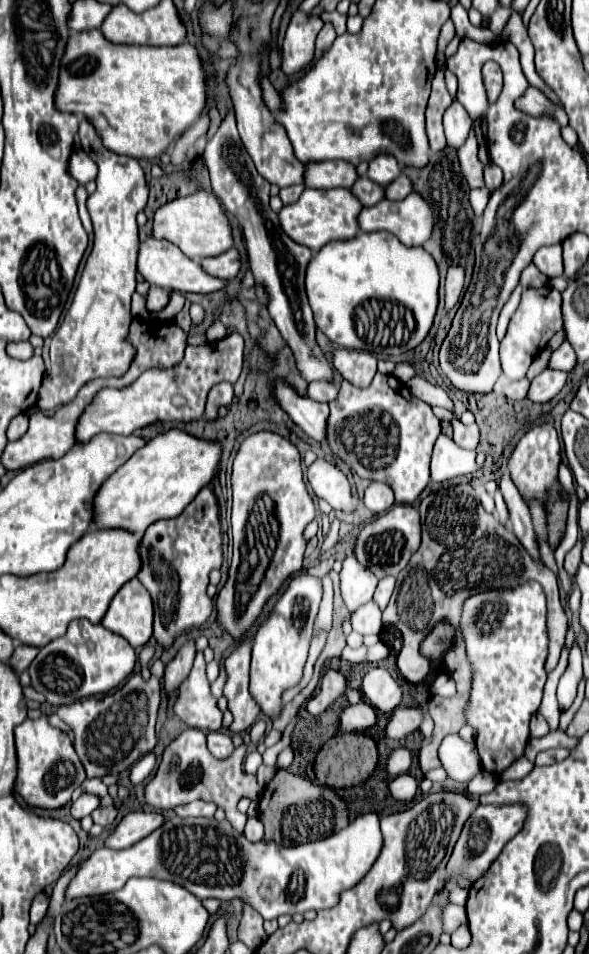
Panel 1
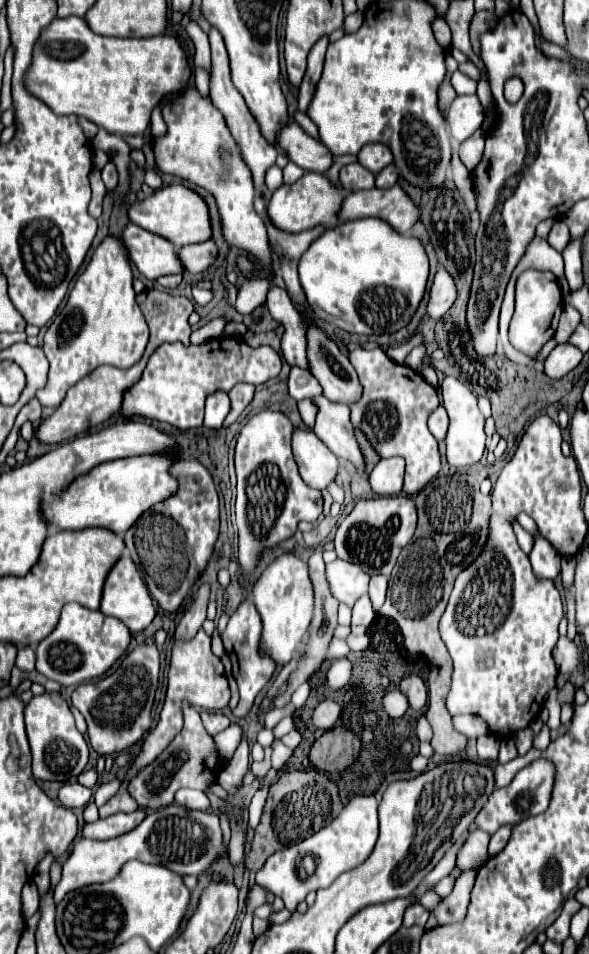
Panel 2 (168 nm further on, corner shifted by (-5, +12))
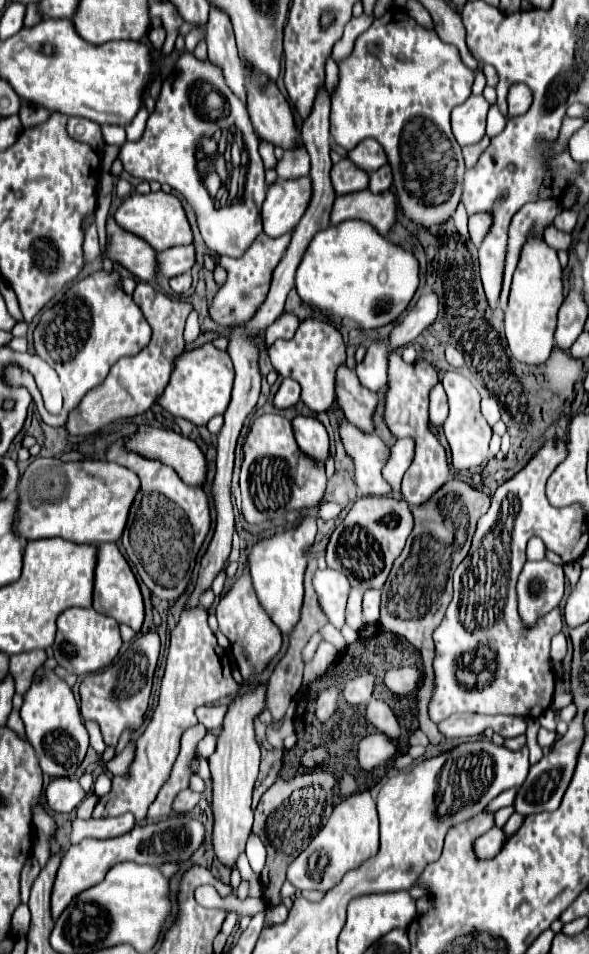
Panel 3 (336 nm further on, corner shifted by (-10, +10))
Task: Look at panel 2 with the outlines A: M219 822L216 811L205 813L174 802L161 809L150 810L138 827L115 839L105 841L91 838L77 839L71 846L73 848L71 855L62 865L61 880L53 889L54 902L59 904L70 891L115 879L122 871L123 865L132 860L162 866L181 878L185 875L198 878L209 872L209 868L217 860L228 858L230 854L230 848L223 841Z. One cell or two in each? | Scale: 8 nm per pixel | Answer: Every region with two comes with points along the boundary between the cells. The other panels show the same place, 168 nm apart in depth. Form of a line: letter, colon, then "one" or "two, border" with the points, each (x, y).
A: one

